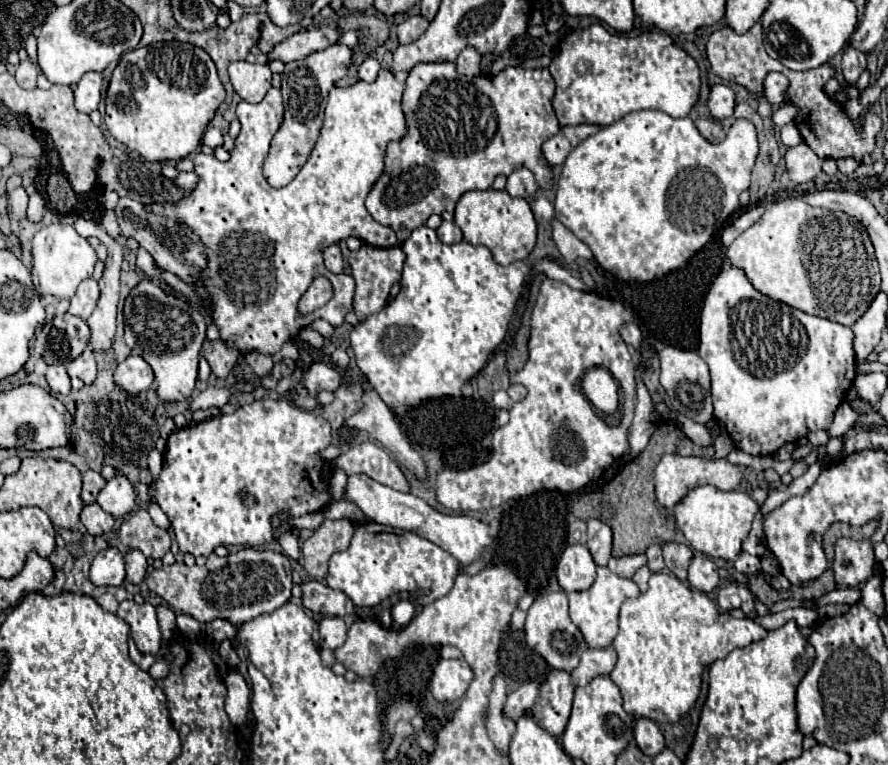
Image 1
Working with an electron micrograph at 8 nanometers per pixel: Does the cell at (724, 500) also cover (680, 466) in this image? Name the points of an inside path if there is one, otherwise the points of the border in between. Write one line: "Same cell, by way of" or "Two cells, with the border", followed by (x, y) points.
Two cells, with the border (671, 512), (696, 487), (713, 485), (720, 491), (733, 491), (740, 488)

